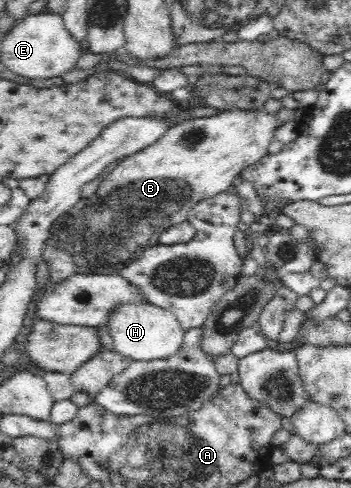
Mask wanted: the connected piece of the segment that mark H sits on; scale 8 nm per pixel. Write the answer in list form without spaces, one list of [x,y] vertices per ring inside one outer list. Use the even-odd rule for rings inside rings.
[[[149,301],[119,302],[109,313],[107,328],[111,333],[113,349],[122,356],[131,358],[132,361],[166,359],[179,352],[186,334],[173,313],[159,308]]]

